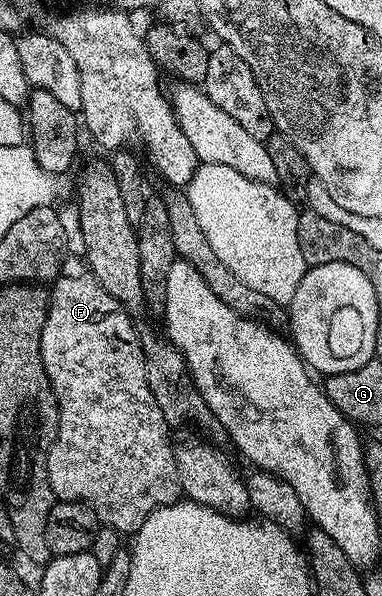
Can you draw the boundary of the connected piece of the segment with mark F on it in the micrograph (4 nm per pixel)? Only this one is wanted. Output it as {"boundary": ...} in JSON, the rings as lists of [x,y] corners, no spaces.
{"boundary":[[[63,274],[50,285],[49,299],[47,302],[47,317],[45,326],[41,330],[40,354],[44,362],[45,374],[51,383],[52,392],[59,405],[59,432],[56,434],[55,441],[48,451],[48,478],[49,486],[53,490],[56,501],[60,500],[78,500],[81,504],[88,504],[97,514],[100,525],[114,528],[120,534],[134,534],[138,532],[139,527],[153,514],[153,510],[164,508],[170,504],[178,504],[183,496],[183,487],[177,474],[177,462],[175,461],[175,444],[169,433],[169,426],[161,414],[161,406],[157,406],[157,398],[153,398],[153,390],[149,390],[149,378],[145,378],[145,358],[141,350],[139,341],[139,330],[132,313],[126,312],[105,290],[94,276],[84,274],[84,276],[67,276]]]}

